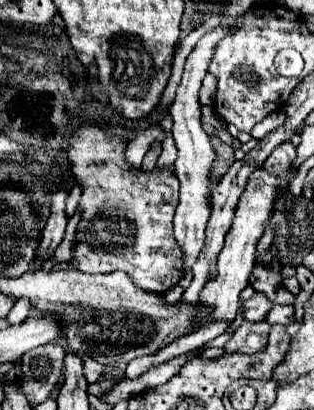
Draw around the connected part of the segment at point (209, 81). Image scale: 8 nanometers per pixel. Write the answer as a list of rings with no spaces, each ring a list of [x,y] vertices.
[[[209,72],[203,79],[199,91],[199,101],[201,105],[213,106],[216,97],[216,78]]]

